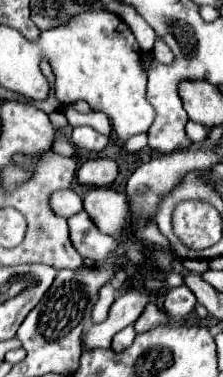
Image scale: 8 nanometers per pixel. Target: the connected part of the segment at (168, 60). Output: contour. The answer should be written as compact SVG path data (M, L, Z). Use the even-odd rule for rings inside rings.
M157 40L157 42L155 42L153 52L155 52L157 62L161 62L161 64L173 64L173 62L175 62L173 52L167 48L167 44L163 44L163 40Z

